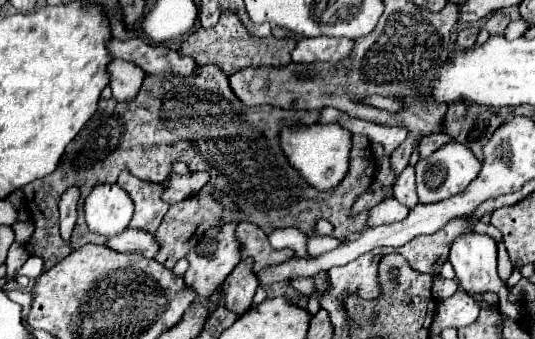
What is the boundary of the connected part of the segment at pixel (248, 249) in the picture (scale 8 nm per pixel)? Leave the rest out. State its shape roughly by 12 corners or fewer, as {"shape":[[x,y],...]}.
{"shape":[[236,224],[242,260],[252,270],[286,262],[292,250],[274,250],[254,224]]}

